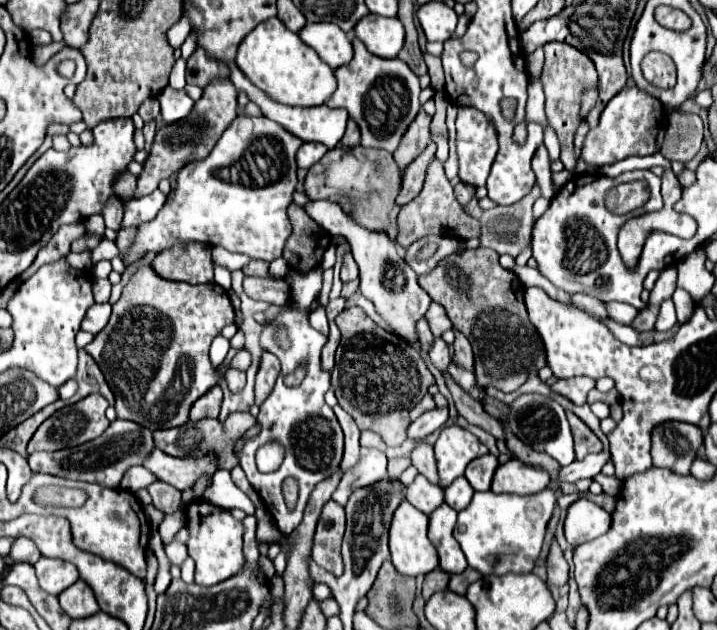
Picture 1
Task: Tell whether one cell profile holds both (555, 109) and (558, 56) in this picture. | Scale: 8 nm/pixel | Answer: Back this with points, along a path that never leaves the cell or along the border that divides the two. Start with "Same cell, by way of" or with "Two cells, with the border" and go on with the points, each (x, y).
Same cell, by way of (558, 83)

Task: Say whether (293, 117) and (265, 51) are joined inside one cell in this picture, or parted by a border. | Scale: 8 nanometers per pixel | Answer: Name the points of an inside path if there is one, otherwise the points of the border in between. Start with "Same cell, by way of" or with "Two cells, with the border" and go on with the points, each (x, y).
Two cells, with the border (235, 63), (239, 66), (242, 74), (256, 88), (259, 88), (266, 96), (274, 100), (274, 102), (291, 107), (306, 108), (325, 104)

